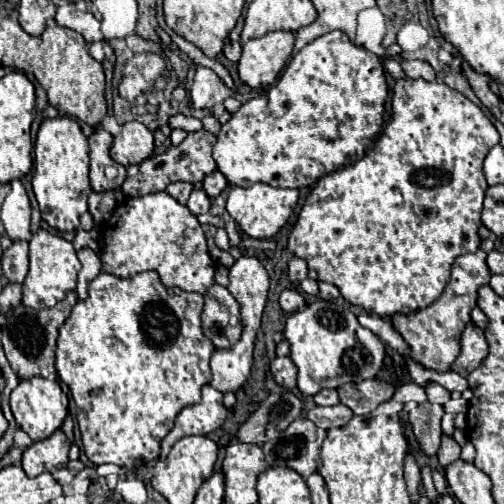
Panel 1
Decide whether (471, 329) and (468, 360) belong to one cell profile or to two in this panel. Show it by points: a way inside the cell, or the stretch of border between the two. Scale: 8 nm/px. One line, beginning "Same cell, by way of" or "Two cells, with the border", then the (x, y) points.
Same cell, by way of (470, 356)

